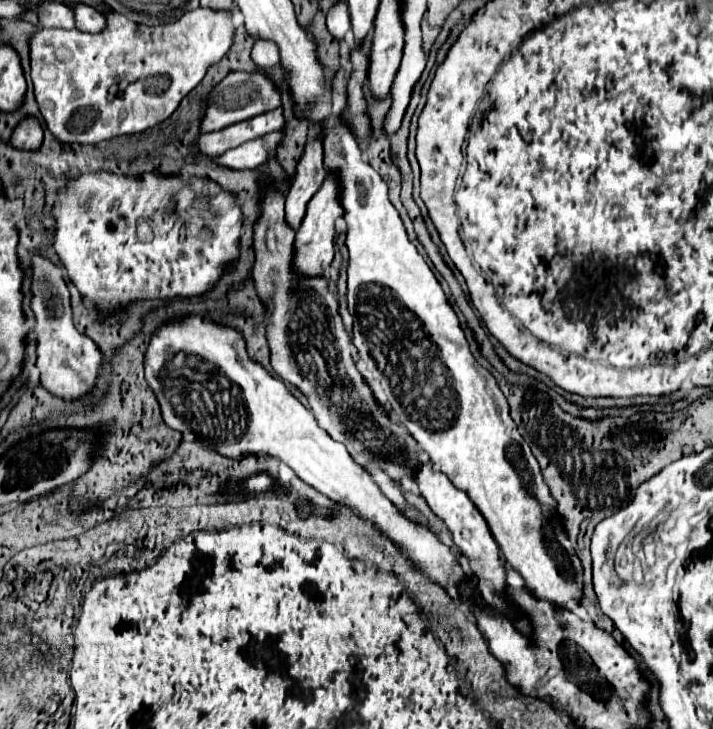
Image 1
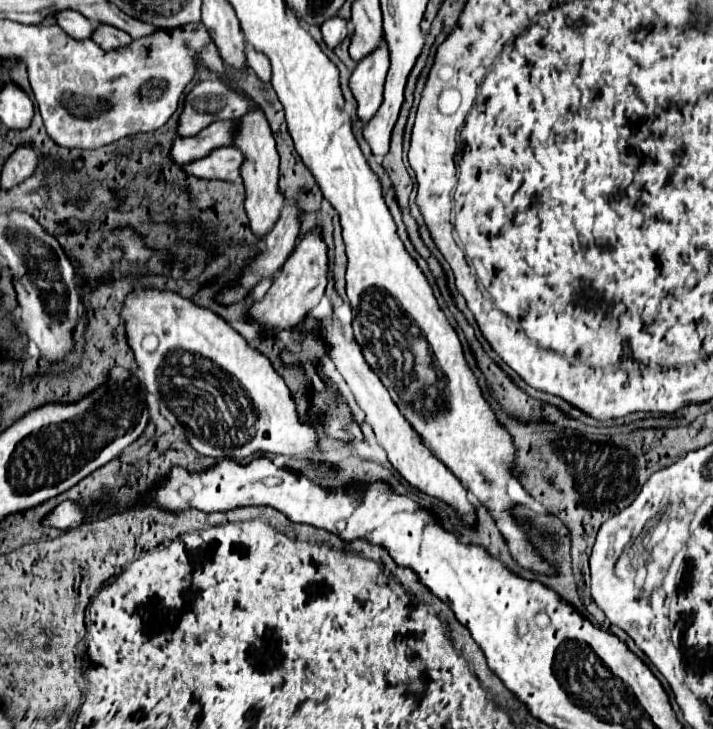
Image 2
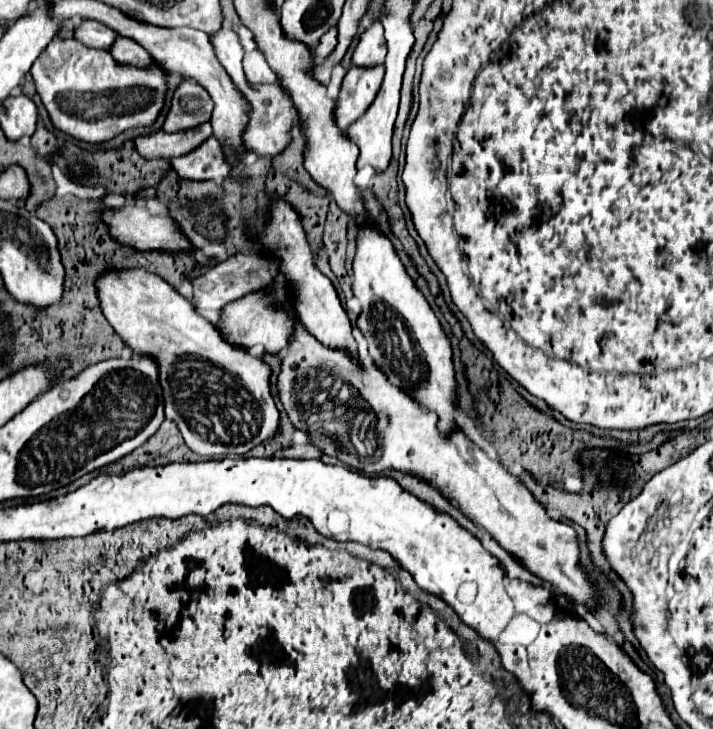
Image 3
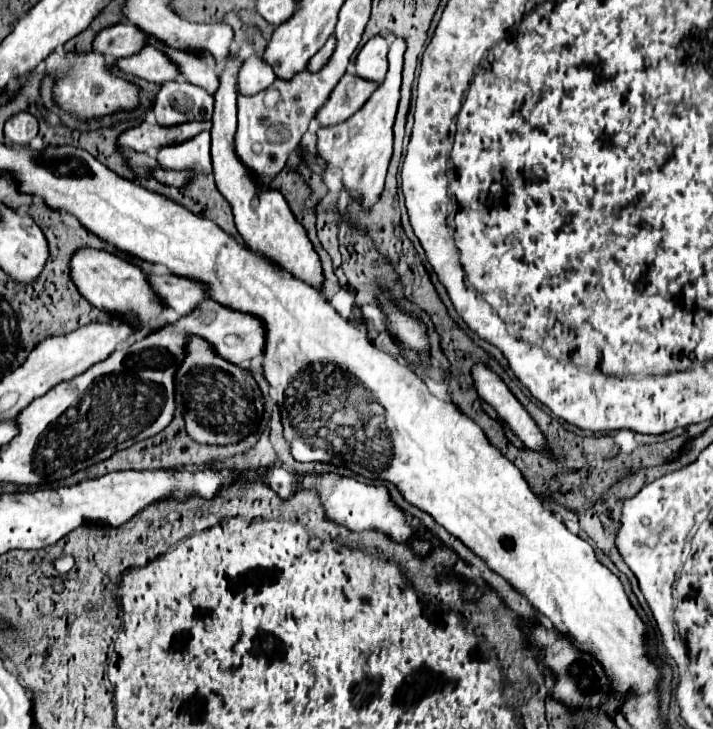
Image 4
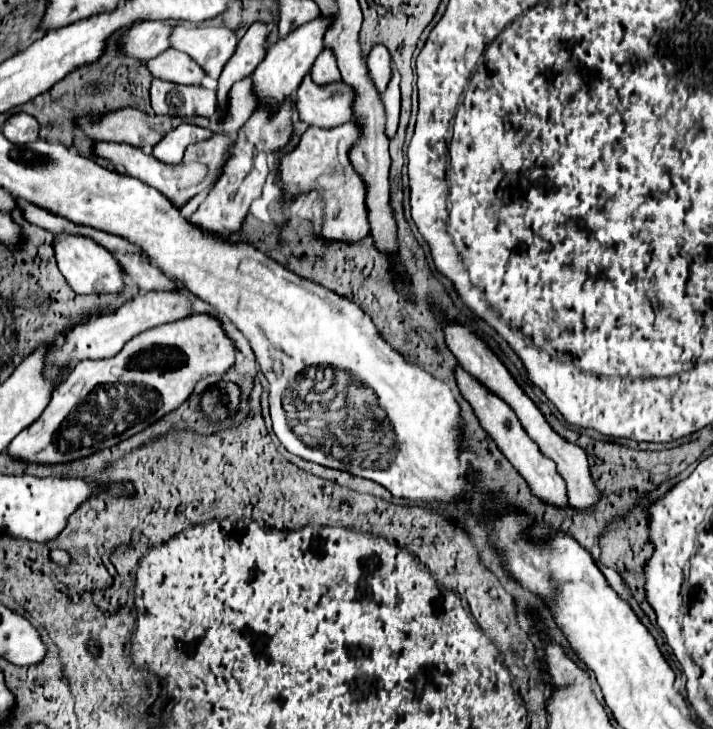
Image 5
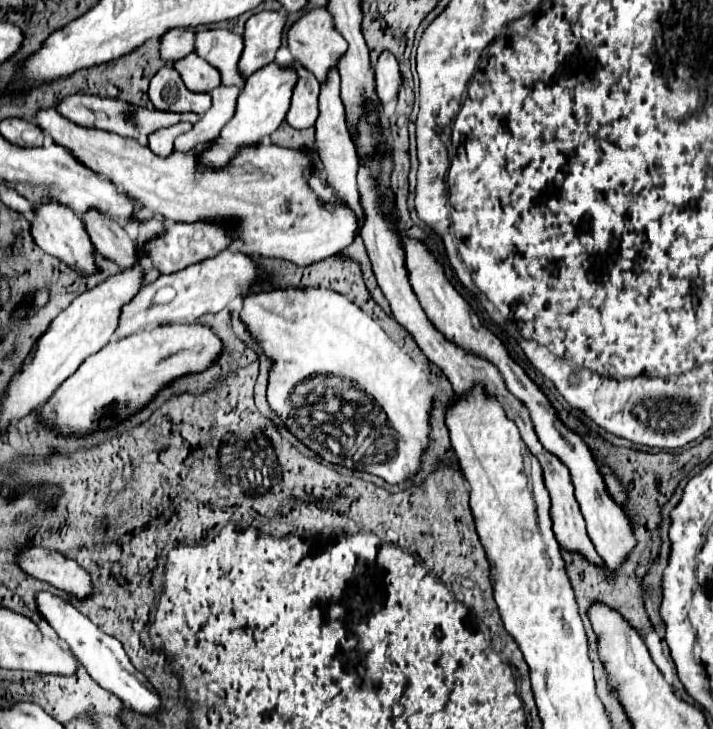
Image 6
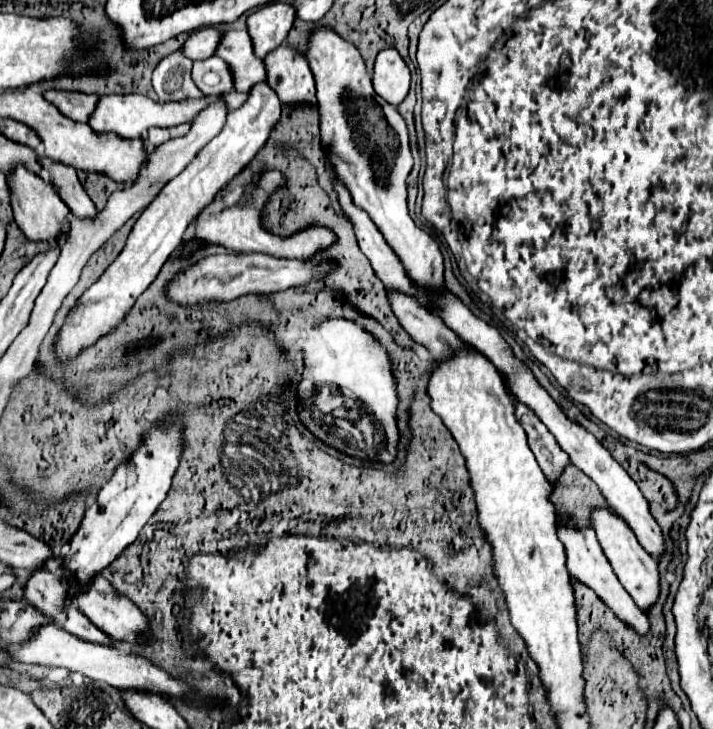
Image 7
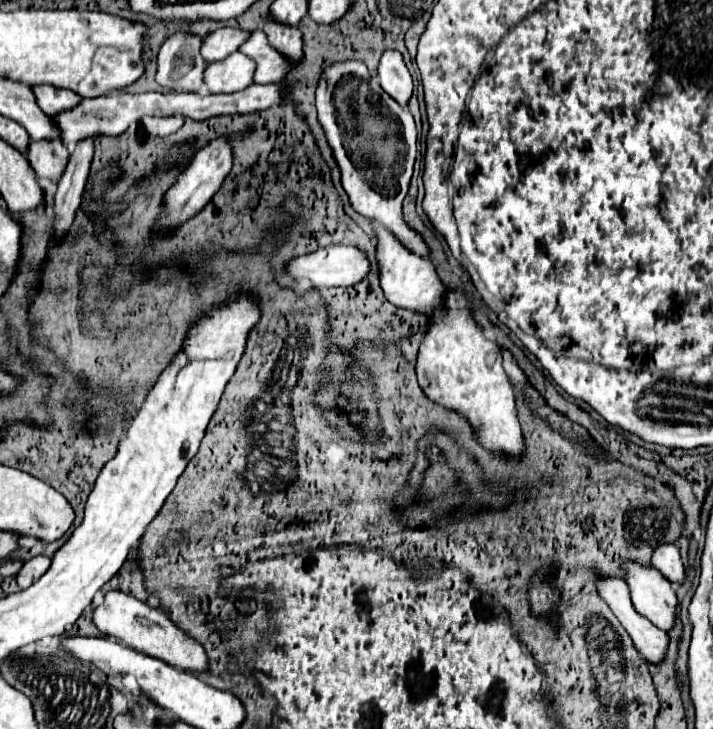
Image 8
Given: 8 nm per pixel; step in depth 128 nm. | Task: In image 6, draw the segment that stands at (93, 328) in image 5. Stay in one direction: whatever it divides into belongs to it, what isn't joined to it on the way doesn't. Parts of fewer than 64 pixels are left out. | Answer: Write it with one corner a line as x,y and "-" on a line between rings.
222,250
214,258
190,264
174,274
162,274
156,282
142,286
134,300
122,308
120,324
114,332
114,338
126,338
138,330
148,330
160,324
196,322
202,314
220,312
234,298
240,298
254,286
264,286
266,282
270,282
270,274
266,274
264,268
260,268
260,264
254,262
250,256

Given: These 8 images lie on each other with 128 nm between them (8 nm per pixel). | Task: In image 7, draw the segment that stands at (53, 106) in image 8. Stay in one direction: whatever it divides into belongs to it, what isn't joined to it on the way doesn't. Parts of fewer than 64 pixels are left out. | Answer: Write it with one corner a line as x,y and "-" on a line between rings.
44,90
44,98
54,104
60,114
64,114
70,120
86,122
90,114
96,108
98,96
94,94
82,94
82,92
64,92
64,90

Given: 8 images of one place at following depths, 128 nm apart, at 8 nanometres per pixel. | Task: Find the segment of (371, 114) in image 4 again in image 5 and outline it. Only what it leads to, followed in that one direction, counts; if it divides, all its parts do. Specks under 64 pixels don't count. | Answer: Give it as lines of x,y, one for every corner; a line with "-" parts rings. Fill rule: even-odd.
394,70
392,74
392,80
386,88
386,92
382,94
382,102
386,106
386,116
388,116
388,122
386,122
386,134
392,138
396,134
396,128
398,128
398,118
400,118
400,74
-
352,120
330,130
308,128
302,134
300,144
290,154
284,154
278,162
278,178
286,200
308,192
318,192
320,200
324,202
324,210
316,234
326,242
358,242
368,234
370,228
364,204
366,186
350,162
350,148
358,136
360,128

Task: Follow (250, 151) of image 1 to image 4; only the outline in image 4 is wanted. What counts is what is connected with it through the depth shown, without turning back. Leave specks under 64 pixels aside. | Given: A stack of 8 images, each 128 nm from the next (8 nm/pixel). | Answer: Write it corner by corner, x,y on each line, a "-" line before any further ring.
204,130
194,138
176,146
162,146
158,150
158,164
168,170
212,170
210,162
210,132

